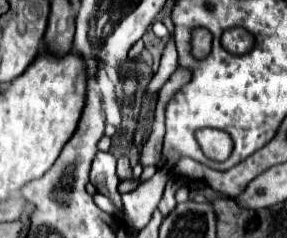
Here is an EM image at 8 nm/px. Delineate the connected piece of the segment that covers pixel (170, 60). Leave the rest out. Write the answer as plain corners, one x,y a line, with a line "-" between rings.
171,36
171,40
165,44
165,50
163,50
163,56
161,56
161,66
159,70
155,72
151,84
149,84
149,92
159,92
161,86
167,82
167,78
177,70
177,48
175,48
175,40

